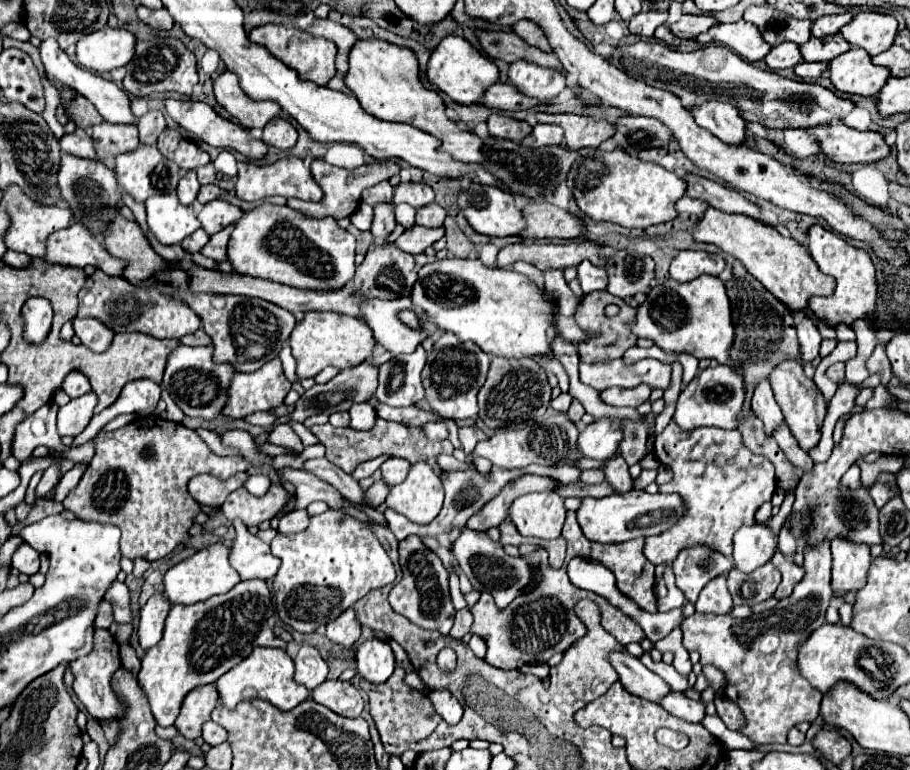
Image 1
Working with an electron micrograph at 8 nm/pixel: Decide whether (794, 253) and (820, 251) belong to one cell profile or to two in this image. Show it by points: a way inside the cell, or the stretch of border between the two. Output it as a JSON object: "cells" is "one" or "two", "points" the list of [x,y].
{"cells":"two","points":[[807,248],[815,263],[817,263],[817,267],[825,275],[835,279],[836,288]]}

